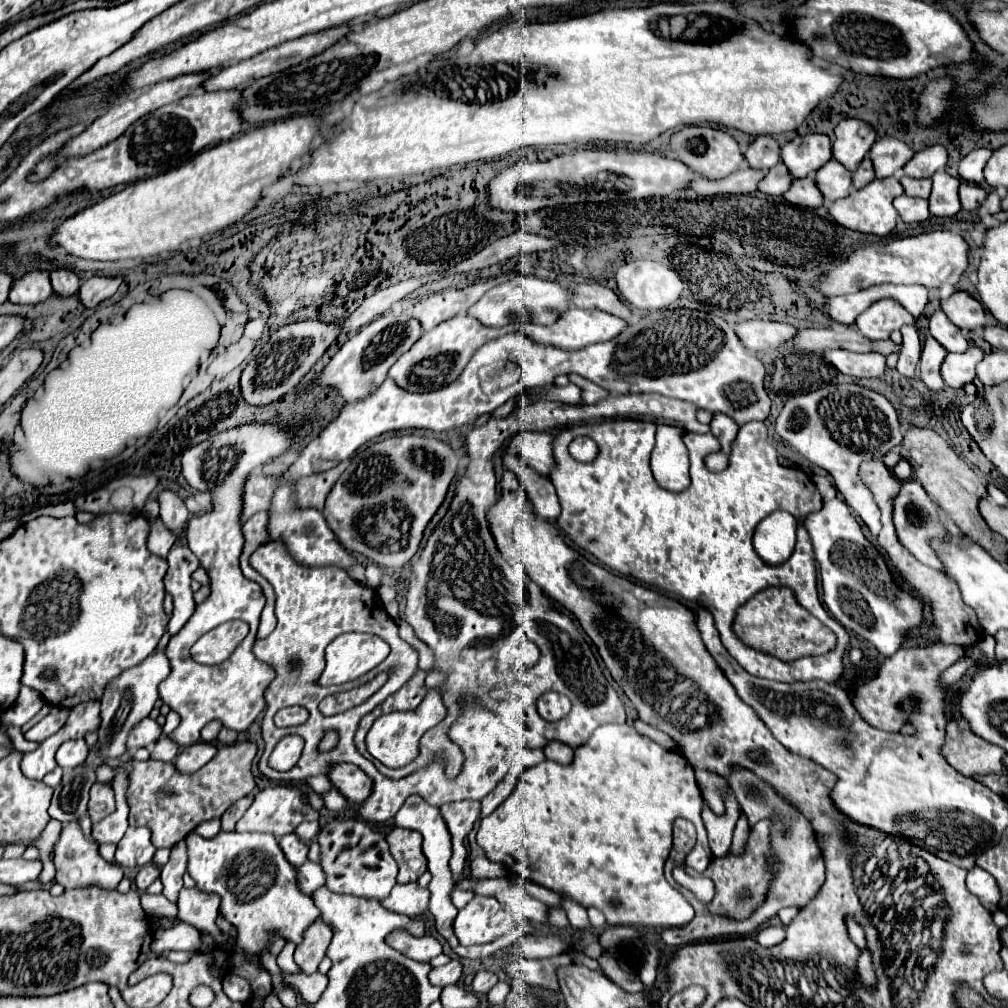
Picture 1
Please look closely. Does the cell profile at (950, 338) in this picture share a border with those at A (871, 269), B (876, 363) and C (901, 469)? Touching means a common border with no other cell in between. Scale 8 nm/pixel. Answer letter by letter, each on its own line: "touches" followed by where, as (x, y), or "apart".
A: apart
B: apart
C: apart

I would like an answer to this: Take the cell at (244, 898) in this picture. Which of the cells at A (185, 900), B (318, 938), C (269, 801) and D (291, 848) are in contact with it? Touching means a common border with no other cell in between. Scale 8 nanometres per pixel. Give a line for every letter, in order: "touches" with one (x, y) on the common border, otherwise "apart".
A: touches (212, 892)
B: touches (306, 929)
C: touches (257, 831)
D: touches (284, 855)

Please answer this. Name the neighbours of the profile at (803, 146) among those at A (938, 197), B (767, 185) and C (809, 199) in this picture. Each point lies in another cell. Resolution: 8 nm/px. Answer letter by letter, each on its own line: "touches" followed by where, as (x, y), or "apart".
A: apart
B: touches (787, 169)
C: touches (803, 176)

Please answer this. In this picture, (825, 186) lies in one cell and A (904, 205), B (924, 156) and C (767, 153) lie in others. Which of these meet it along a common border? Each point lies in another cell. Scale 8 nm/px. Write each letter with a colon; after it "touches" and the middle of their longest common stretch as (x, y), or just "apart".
A: apart
B: apart
C: apart

